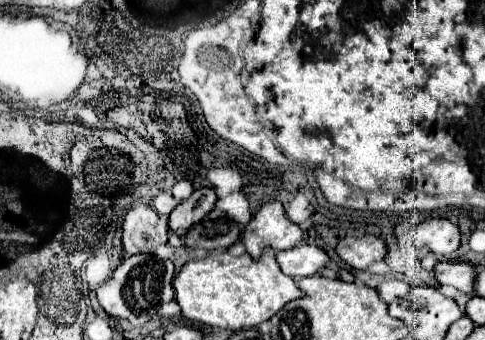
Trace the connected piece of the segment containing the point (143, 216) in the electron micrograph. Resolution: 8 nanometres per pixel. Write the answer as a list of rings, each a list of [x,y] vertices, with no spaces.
[[[136,205],[124,215],[122,245],[128,253],[154,251],[168,241],[168,219],[160,217],[150,205]]]

